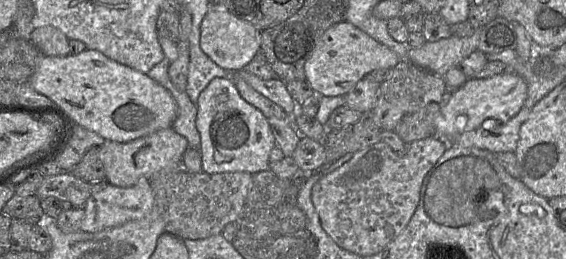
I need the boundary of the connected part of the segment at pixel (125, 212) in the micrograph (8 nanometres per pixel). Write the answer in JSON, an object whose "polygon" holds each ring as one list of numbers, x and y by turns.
{"polygon":[[145,177,129,188,109,185,87,200,80,231,96,233,142,219,153,206,154,193,149,179]]}

